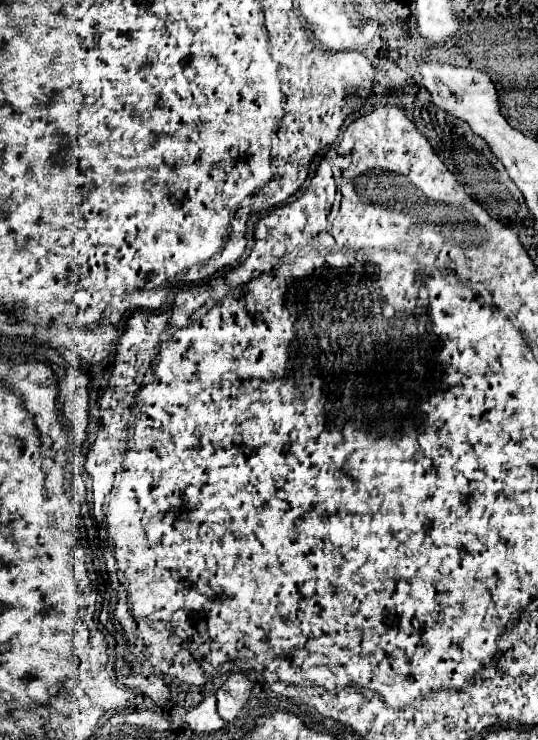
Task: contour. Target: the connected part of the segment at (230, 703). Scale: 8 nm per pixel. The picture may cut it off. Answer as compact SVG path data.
M232 673L224 685L218 689L218 713L224 721L234 721L242 705L250 697L252 683L246 679L244 673Z

